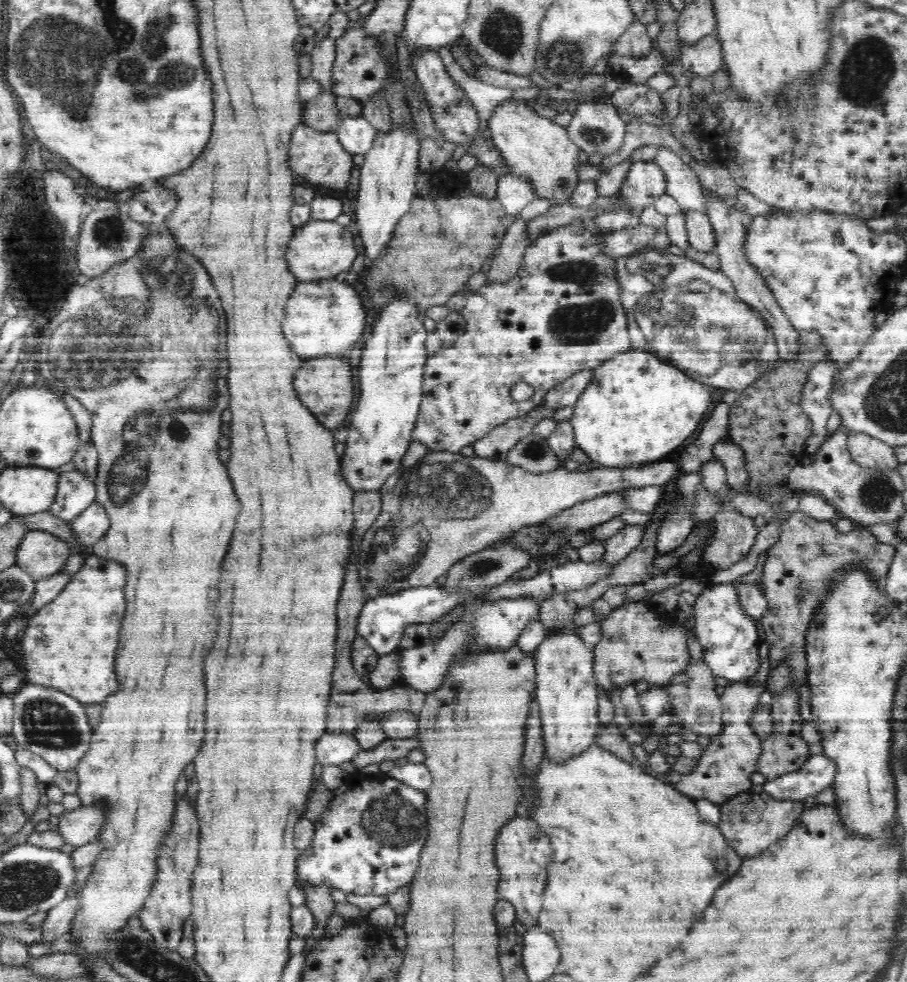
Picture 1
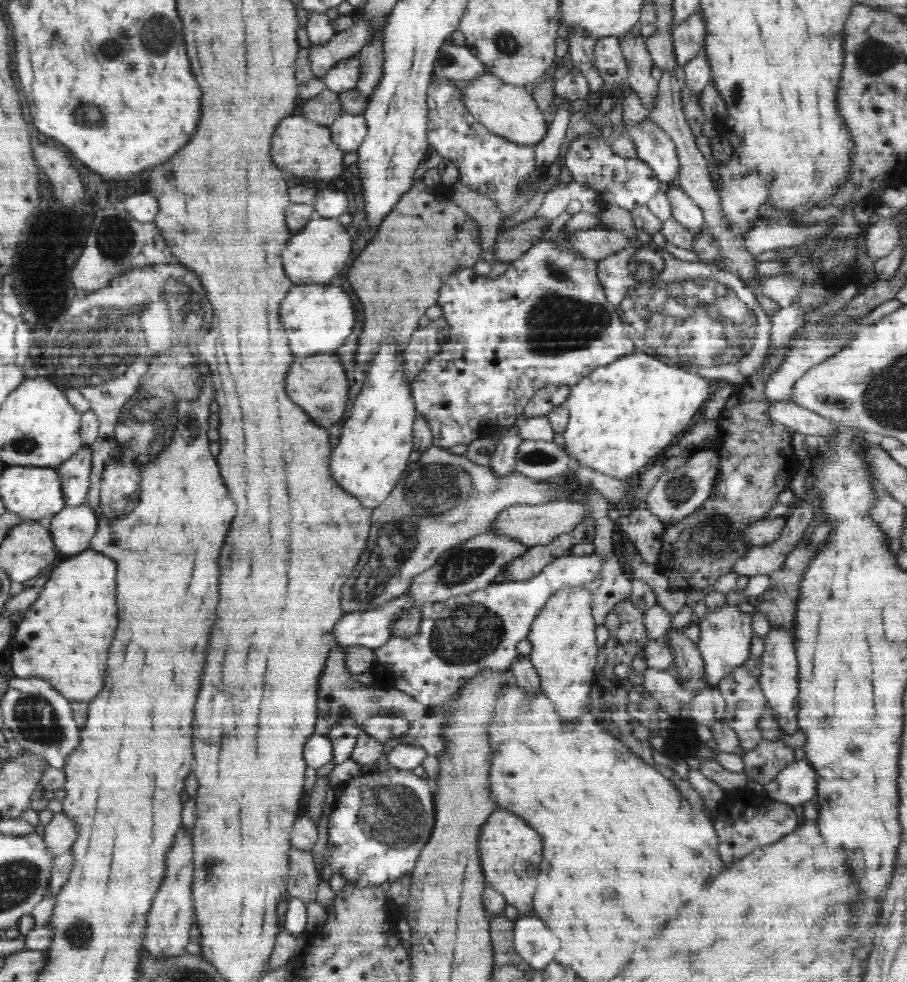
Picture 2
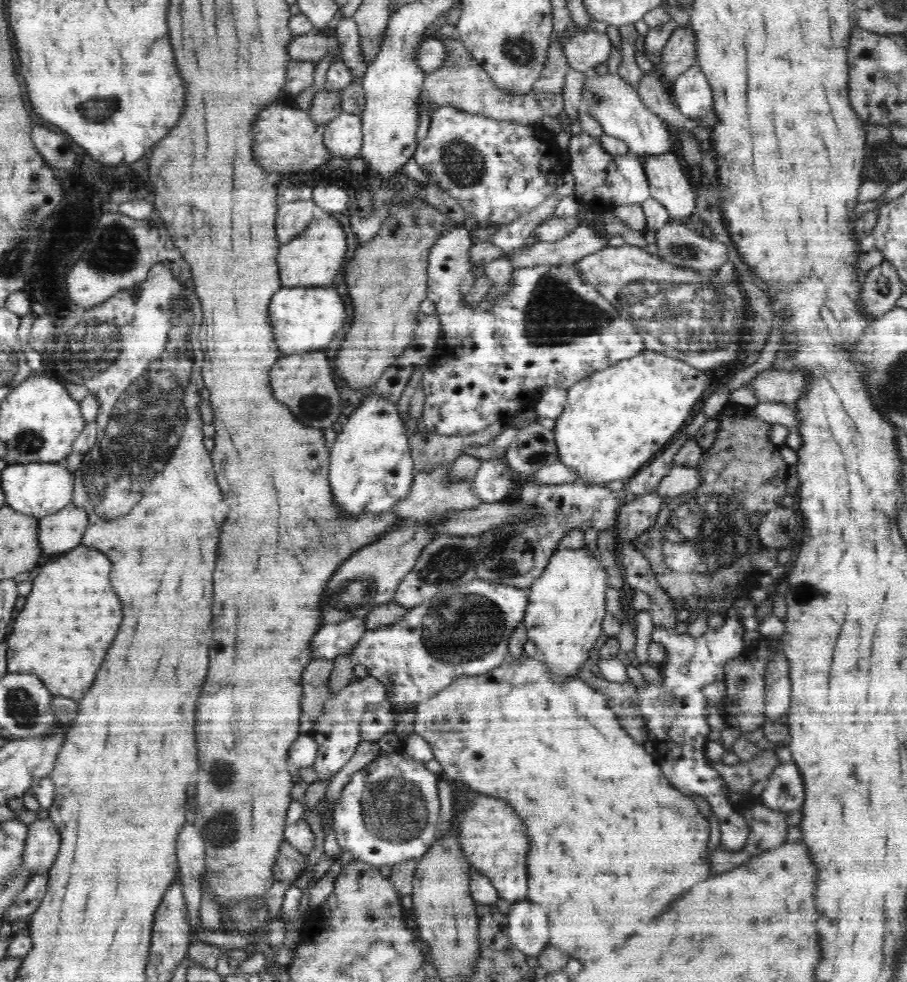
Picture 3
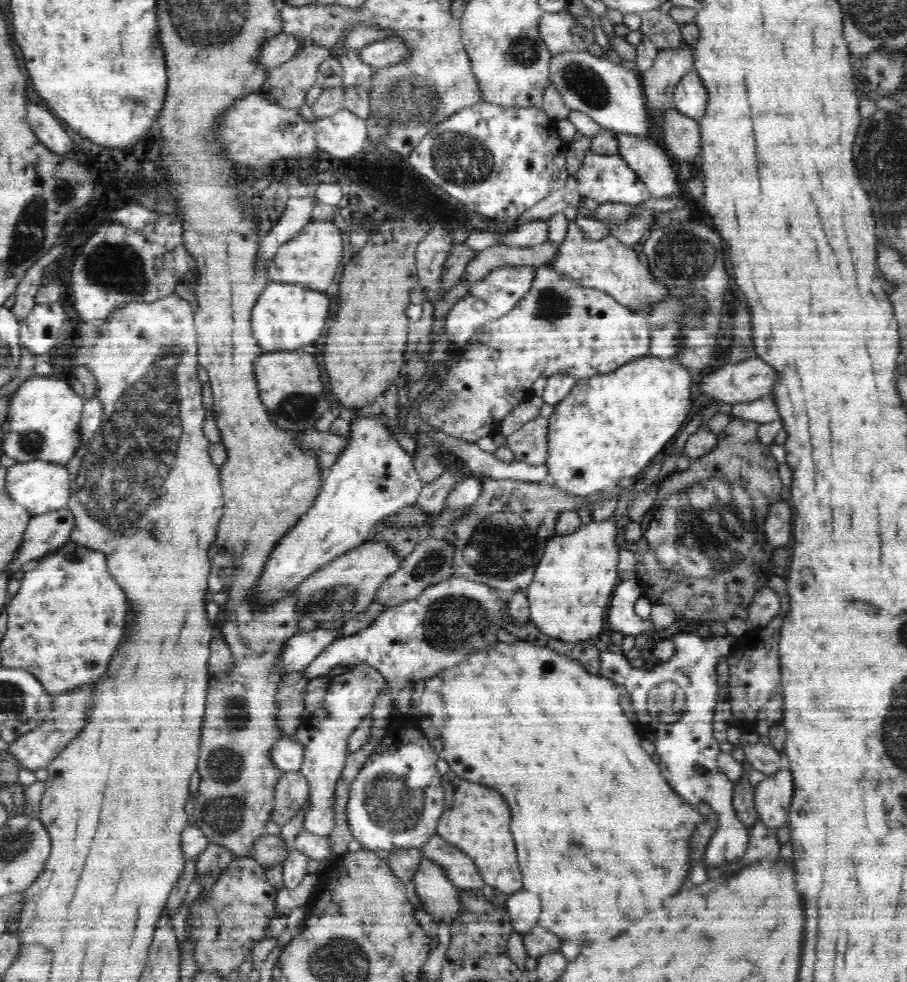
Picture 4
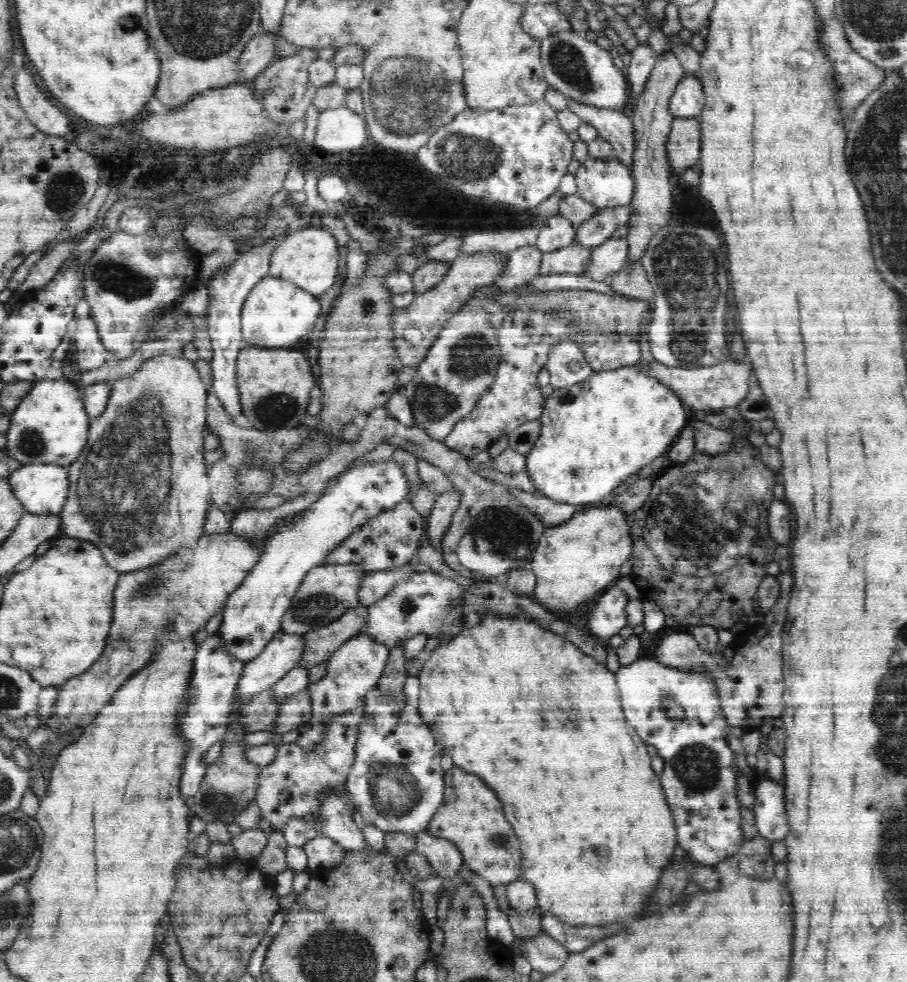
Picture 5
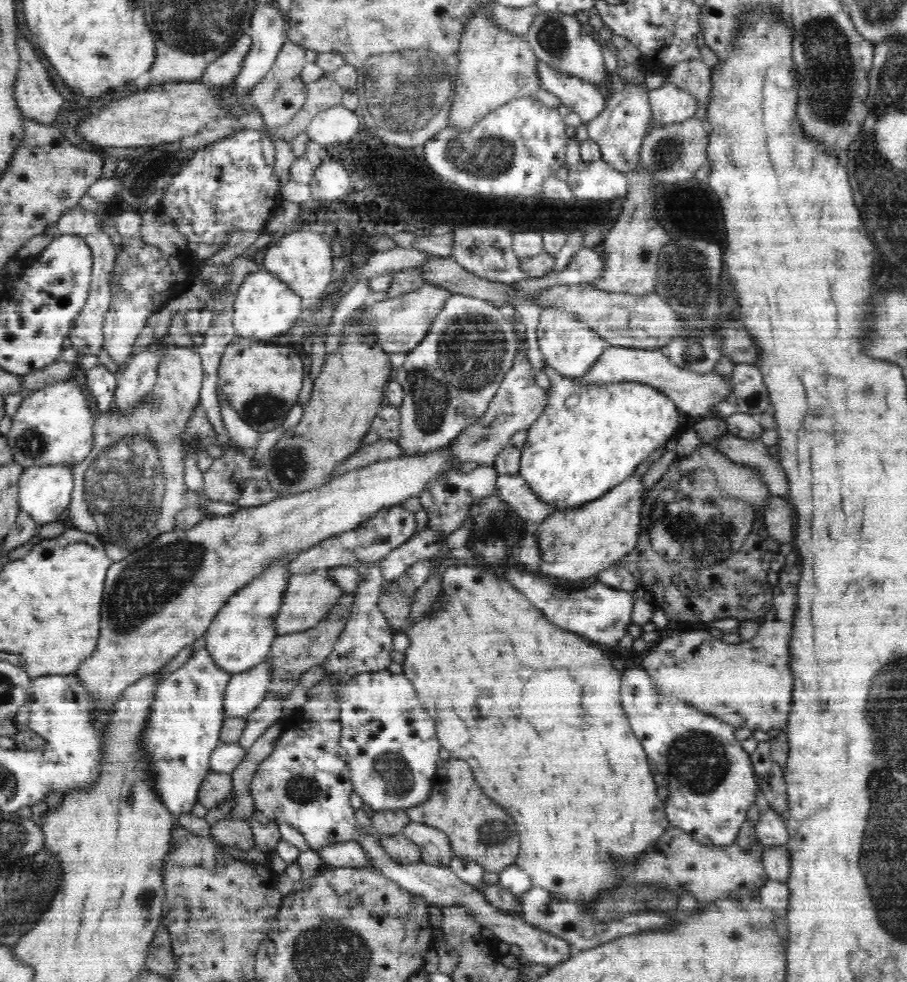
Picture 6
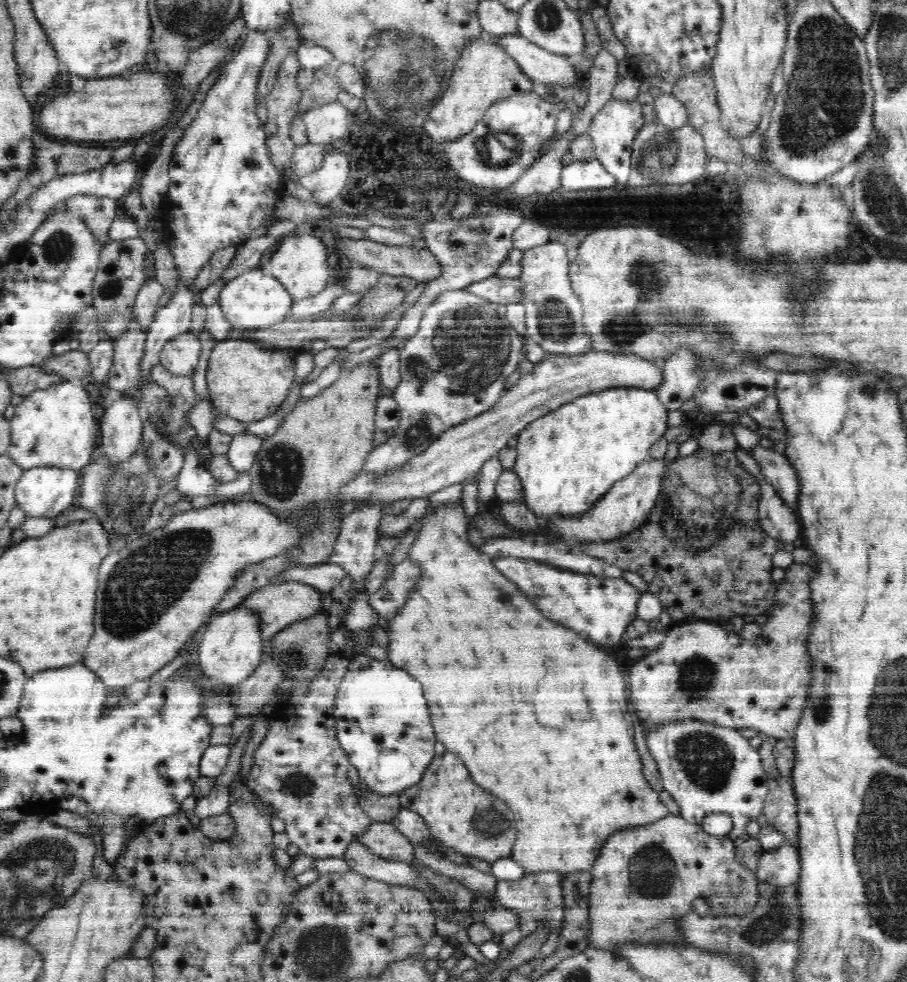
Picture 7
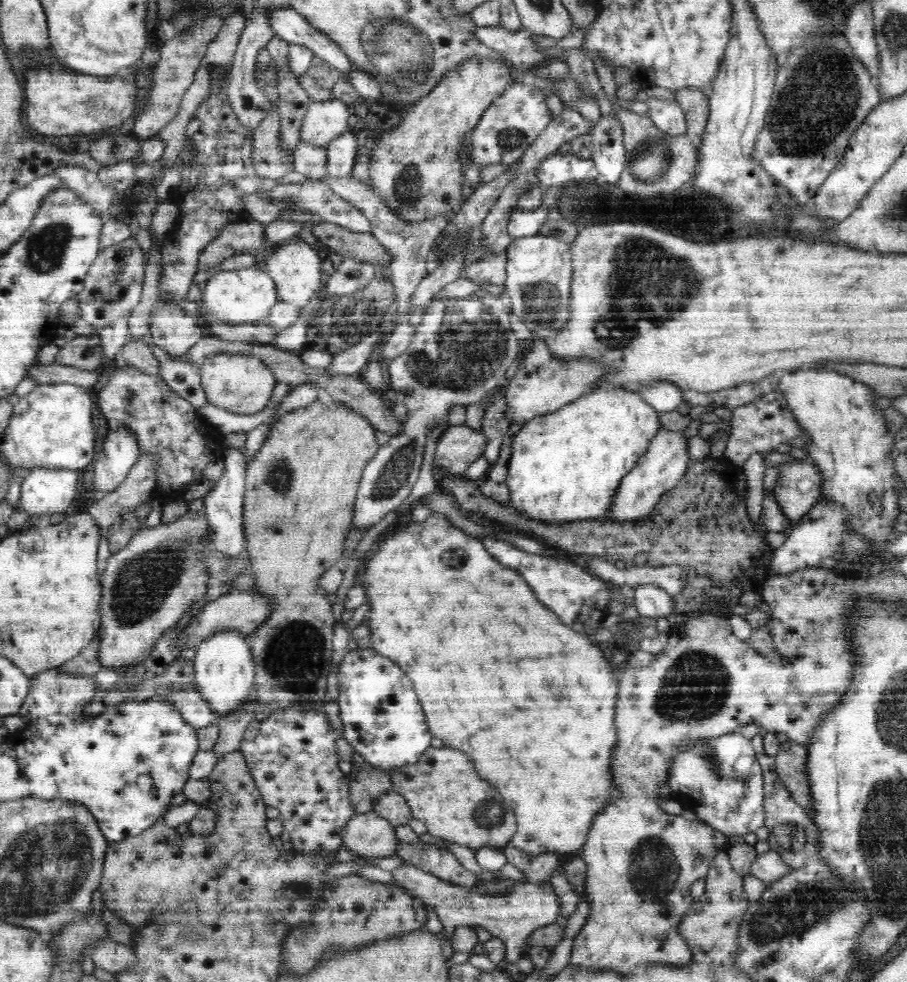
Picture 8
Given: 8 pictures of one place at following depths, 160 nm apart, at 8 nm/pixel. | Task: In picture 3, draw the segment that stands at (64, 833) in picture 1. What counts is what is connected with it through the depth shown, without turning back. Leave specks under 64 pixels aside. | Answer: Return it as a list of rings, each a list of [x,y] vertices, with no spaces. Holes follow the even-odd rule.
[[[48,818],[36,819],[27,827],[21,868],[36,875],[52,866],[59,853],[61,838],[58,827]]]

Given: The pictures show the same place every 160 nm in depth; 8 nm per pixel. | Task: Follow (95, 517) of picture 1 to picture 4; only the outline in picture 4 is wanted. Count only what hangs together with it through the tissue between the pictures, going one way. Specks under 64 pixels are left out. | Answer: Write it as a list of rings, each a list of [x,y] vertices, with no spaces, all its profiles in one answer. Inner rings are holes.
[[[67,506],[46,514],[33,515],[26,525],[20,552],[3,572],[12,574],[20,571],[26,562],[54,553],[69,543],[75,523],[73,518]]]

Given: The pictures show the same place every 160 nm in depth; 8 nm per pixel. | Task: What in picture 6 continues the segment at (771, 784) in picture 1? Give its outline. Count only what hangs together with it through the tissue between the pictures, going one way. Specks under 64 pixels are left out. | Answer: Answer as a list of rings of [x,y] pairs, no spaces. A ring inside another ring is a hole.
[[[769,808],[764,814],[760,814],[755,824],[758,843],[765,848],[786,846],[788,842],[787,819],[781,814]]]

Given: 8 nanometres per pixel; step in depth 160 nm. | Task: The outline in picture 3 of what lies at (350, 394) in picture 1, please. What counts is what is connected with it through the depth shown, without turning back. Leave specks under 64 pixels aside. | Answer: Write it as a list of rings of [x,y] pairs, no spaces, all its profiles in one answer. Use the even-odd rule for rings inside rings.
[[[324,352],[300,356],[300,354],[284,355],[271,366],[270,383],[273,394],[280,398],[280,403],[286,404],[300,422],[316,429],[330,429],[340,416],[340,396],[334,384],[334,376],[330,372],[328,358]]]

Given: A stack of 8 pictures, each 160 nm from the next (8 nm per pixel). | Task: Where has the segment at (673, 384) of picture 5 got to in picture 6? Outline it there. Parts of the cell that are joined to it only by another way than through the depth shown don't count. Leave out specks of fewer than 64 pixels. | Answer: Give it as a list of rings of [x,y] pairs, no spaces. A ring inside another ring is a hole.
[[[610,346],[604,350],[589,371],[579,377],[574,377],[573,380],[582,382],[583,386],[606,382],[642,382],[668,395],[680,411],[694,417],[704,416],[718,402],[726,400],[733,387],[730,379],[720,377],[713,370],[698,374],[696,371],[676,366],[660,352],[660,349],[633,349],[617,346]]]

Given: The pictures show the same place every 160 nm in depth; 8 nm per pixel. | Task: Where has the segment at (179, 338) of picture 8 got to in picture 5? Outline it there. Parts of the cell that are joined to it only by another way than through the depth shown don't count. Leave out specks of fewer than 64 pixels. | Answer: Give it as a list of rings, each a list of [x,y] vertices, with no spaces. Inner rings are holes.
[[[168,354],[145,359],[133,375],[108,381],[108,386],[110,394],[106,410],[96,420],[90,421],[87,446],[77,460],[66,467],[69,471],[69,495],[59,517],[61,518],[62,535],[94,544],[102,552],[110,567],[118,572],[130,572],[130,570],[146,568],[150,564],[158,564],[170,555],[178,553],[178,550],[182,550],[184,546],[194,546],[196,540],[200,540],[200,536],[204,534],[202,526],[204,526],[206,510],[210,504],[210,486],[208,486],[210,479],[208,479],[208,467],[204,461],[205,450],[202,448],[205,439],[202,438],[202,428],[206,424],[208,391],[192,361],[183,356]]]

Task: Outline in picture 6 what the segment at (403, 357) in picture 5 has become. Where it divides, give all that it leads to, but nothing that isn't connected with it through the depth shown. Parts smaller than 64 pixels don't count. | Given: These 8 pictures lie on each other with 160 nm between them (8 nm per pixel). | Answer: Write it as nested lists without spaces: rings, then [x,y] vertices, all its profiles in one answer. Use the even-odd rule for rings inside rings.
[[[424,283],[418,290],[401,294],[396,298],[373,302],[367,306],[371,313],[371,326],[374,326],[379,347],[387,353],[403,352],[406,354],[423,341],[432,324],[434,315],[440,312],[441,306],[452,292],[444,290],[435,284]]]

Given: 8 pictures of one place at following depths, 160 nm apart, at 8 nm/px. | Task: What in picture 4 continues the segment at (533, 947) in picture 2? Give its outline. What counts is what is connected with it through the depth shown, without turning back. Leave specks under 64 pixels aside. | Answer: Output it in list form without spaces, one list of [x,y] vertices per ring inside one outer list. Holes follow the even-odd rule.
[[[526,889],[510,894],[506,900],[506,910],[515,932],[526,934],[531,928],[539,925],[542,904],[540,899]]]

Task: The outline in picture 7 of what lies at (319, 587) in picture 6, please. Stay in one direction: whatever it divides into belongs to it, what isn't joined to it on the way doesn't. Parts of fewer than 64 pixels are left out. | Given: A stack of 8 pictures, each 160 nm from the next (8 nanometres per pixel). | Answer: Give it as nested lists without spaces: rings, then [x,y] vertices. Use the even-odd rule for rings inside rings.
[[[284,580],[284,582],[268,583],[266,586],[250,593],[243,601],[244,607],[251,607],[259,613],[259,621],[262,622],[262,639],[267,641],[276,633],[294,623],[297,620],[312,617],[321,611],[322,593],[318,588],[314,588],[303,582],[294,582],[293,580]]]

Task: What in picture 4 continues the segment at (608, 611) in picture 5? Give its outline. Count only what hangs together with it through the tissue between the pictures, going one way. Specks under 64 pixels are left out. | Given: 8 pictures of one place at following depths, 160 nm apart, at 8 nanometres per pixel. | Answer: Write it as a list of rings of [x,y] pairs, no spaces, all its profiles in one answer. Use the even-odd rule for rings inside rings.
[[[630,579],[630,580],[620,580],[617,584],[617,588],[613,594],[612,598],[612,606],[610,607],[608,613],[608,624],[606,626],[607,631],[616,631],[621,632],[625,635],[648,635],[652,637],[654,630],[661,630],[656,629],[654,625],[651,623],[650,618],[648,619],[641,619],[635,611],[635,602],[638,598],[642,597],[642,591],[638,586],[637,579]]]

